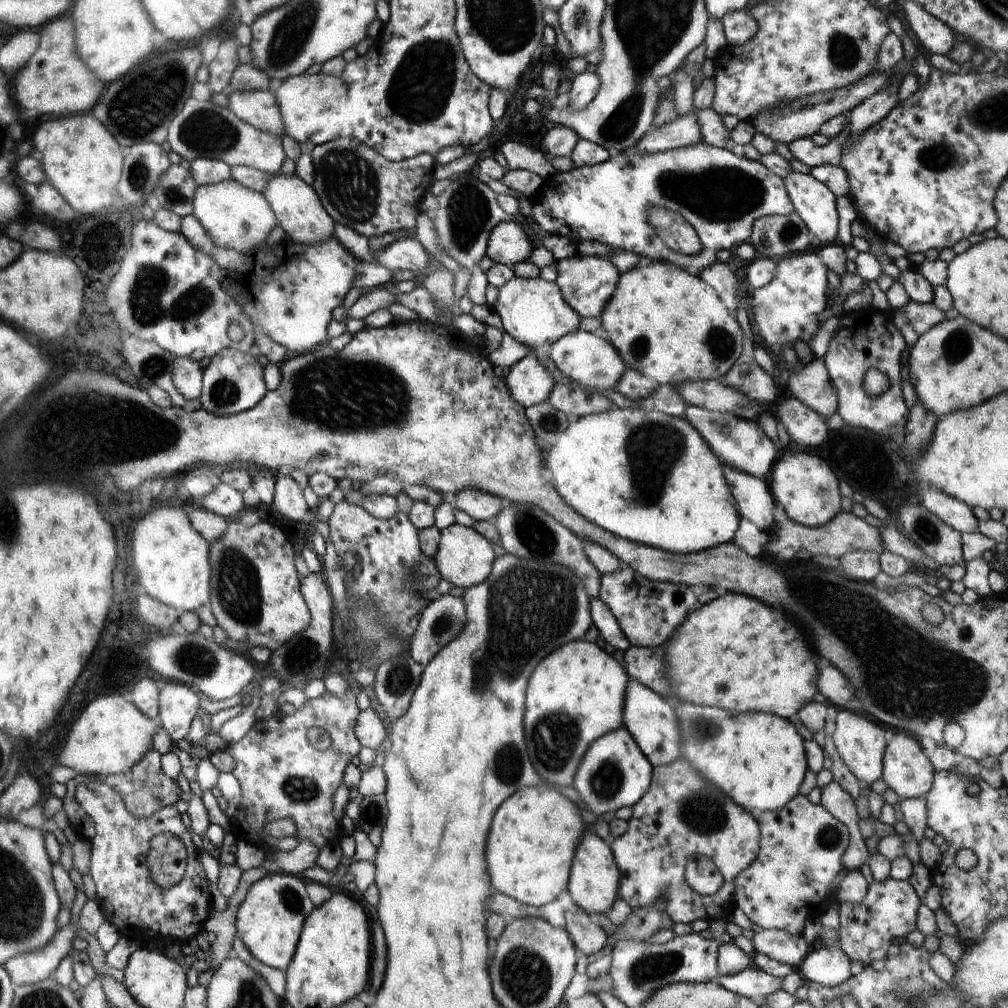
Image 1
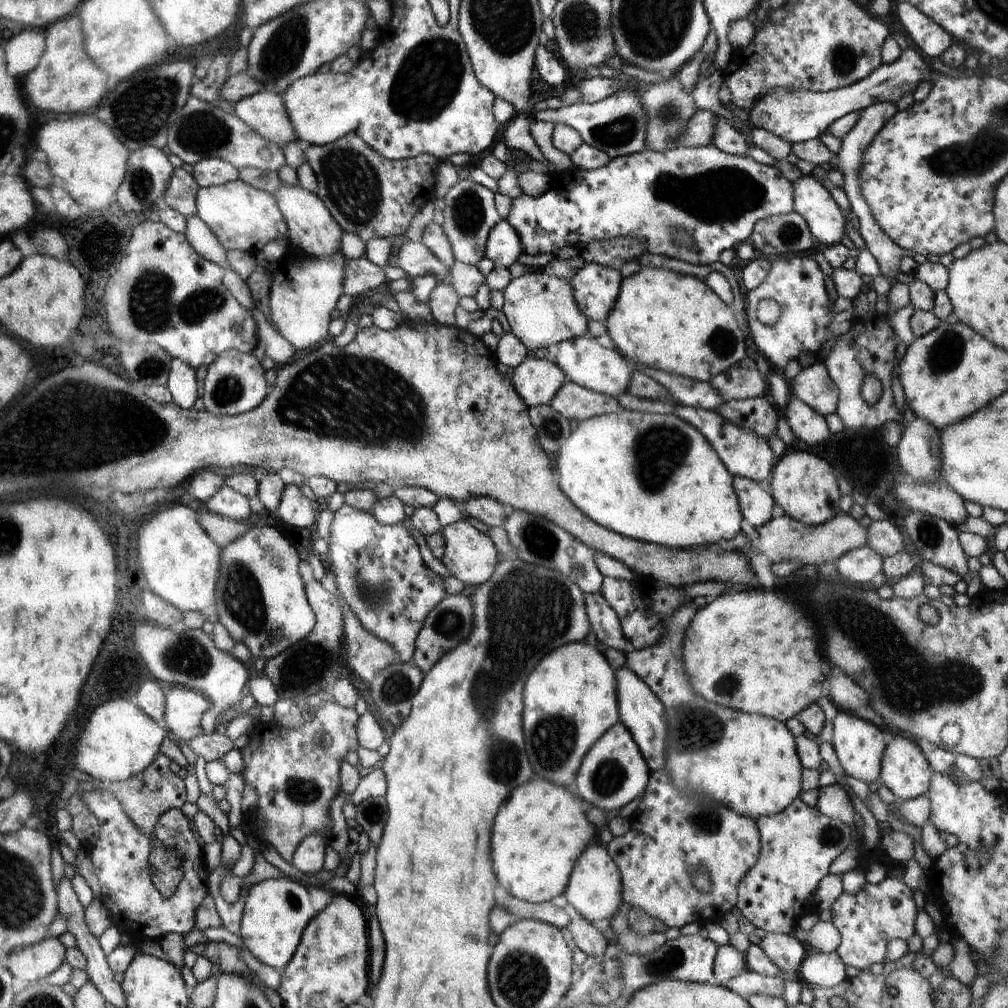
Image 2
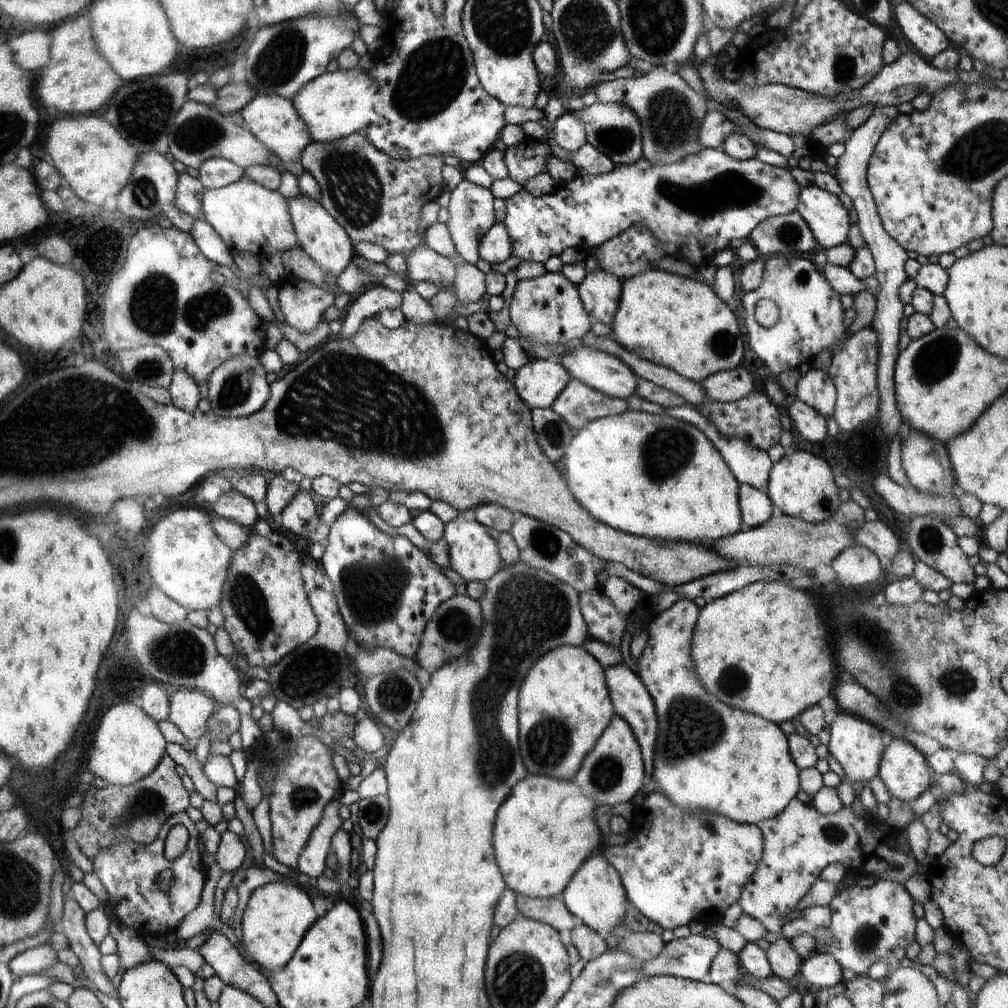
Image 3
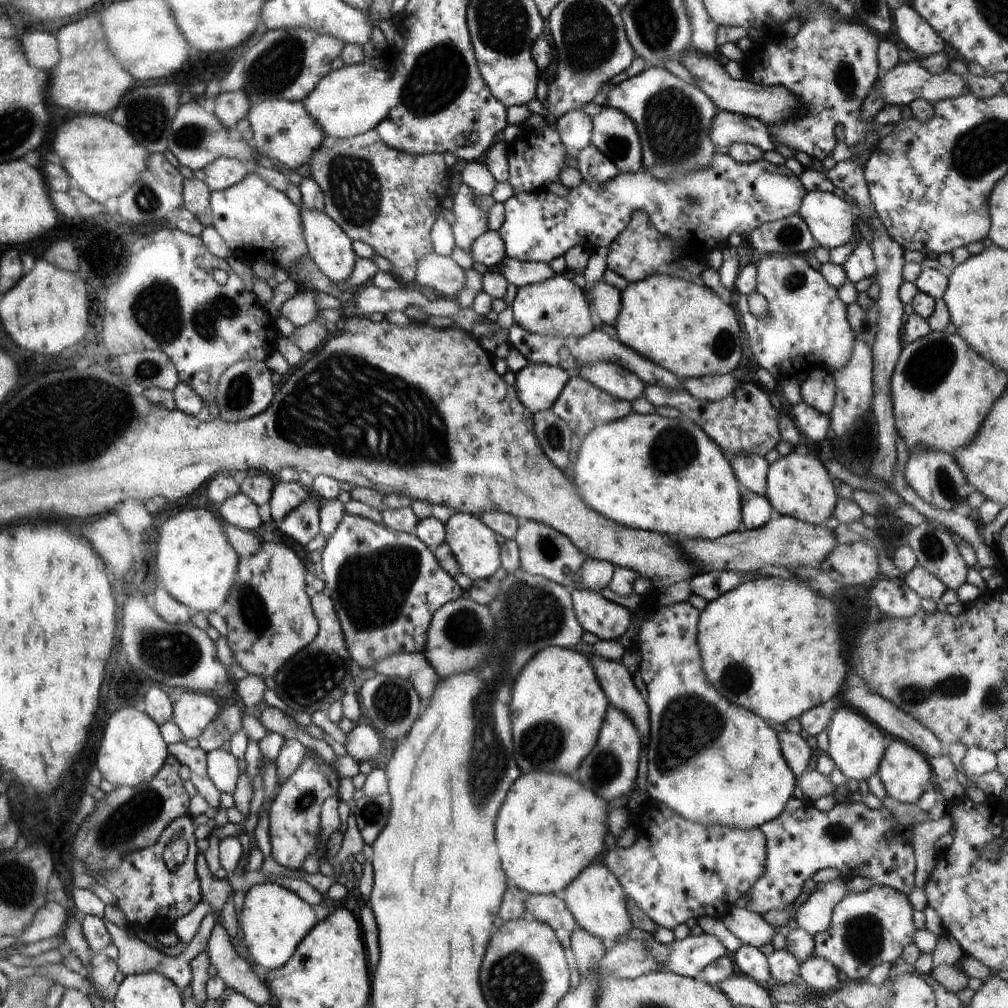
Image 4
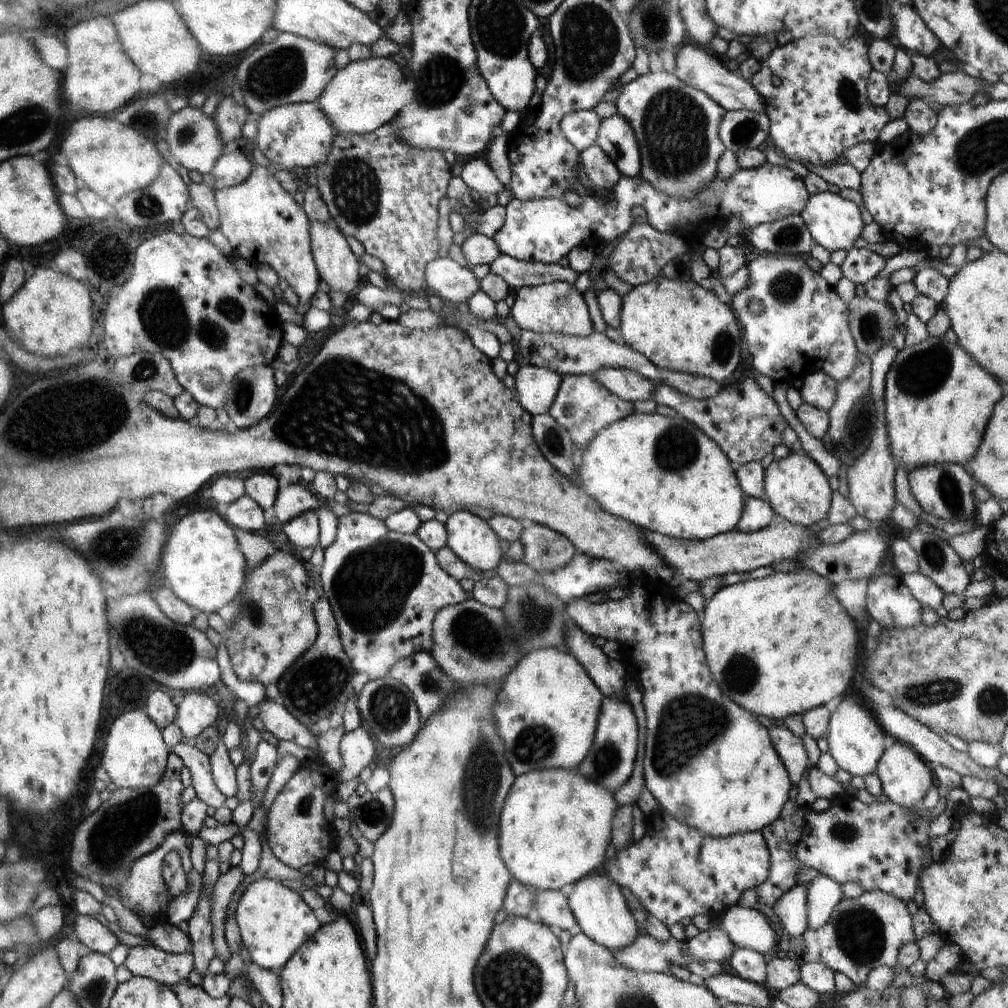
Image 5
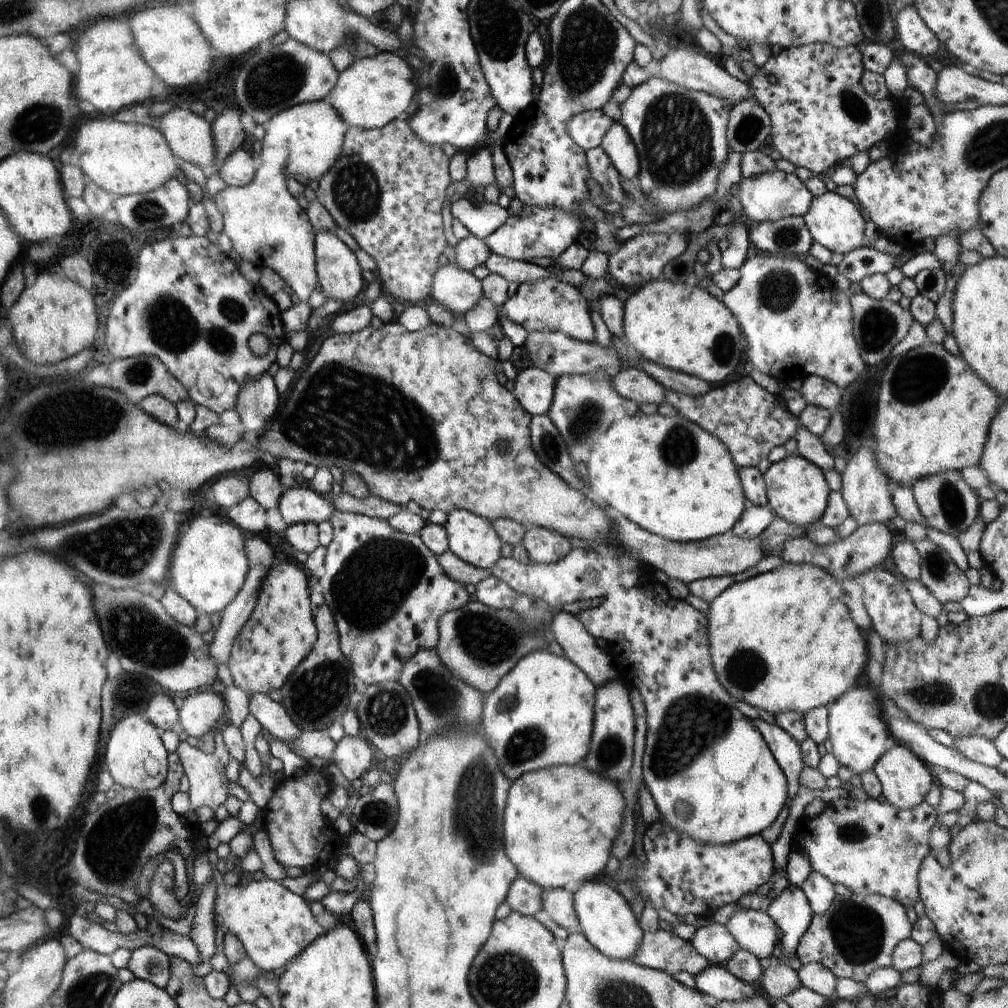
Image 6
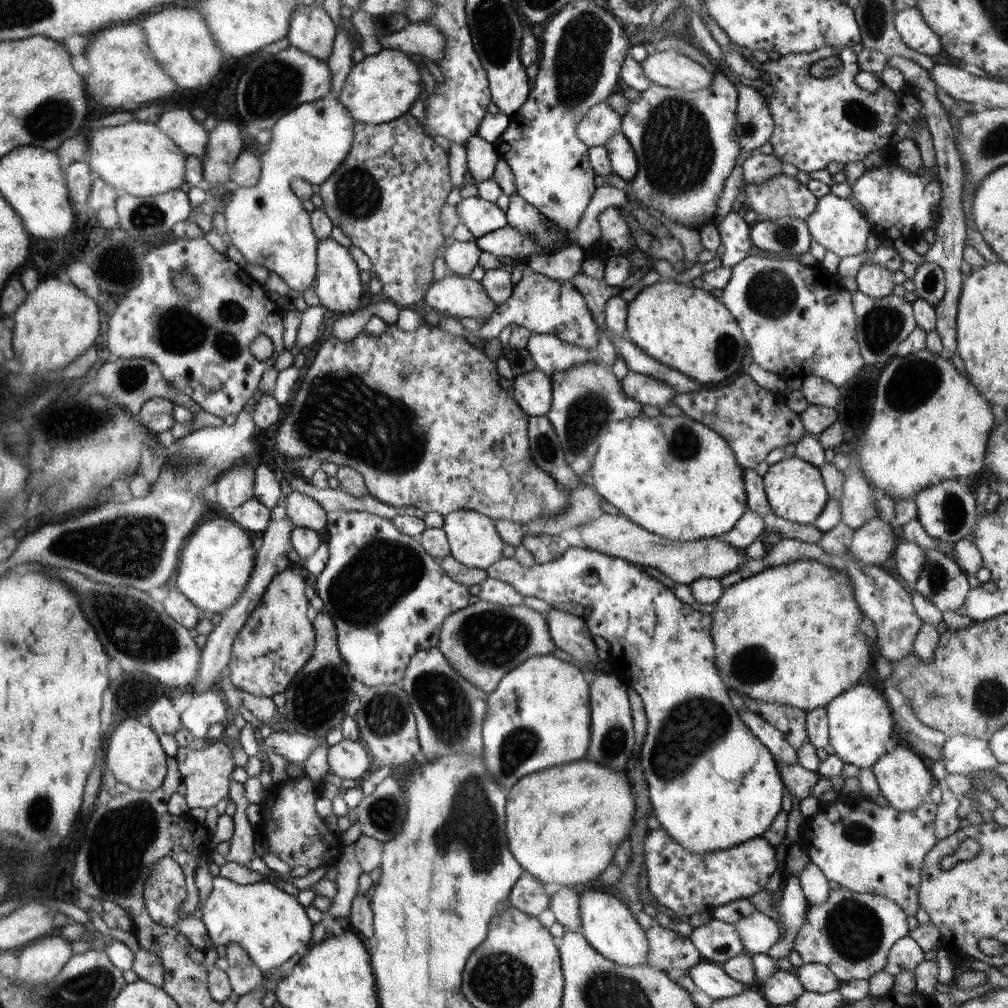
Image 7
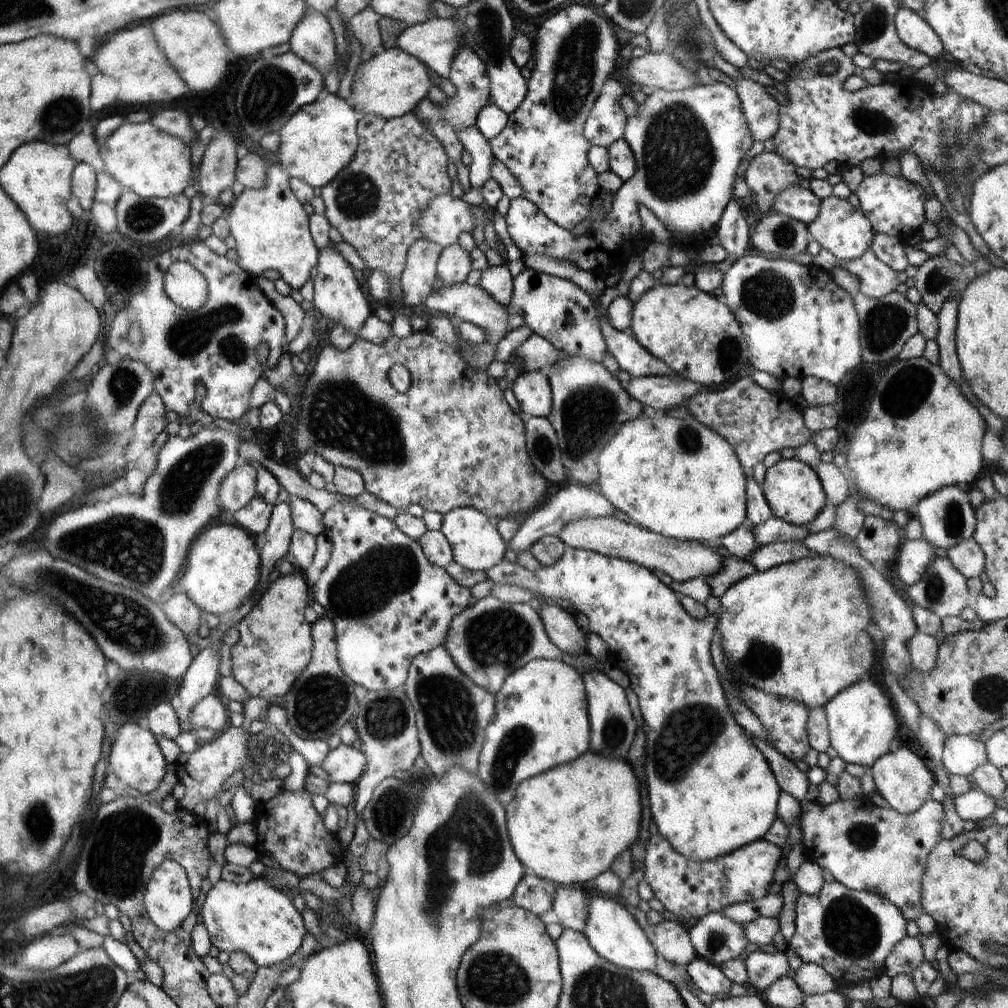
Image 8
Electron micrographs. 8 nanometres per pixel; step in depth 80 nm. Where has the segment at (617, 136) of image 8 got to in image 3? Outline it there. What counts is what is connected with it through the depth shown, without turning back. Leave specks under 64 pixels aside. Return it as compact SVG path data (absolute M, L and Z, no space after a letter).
M571 111L563 113L553 123L552 137L560 148L570 153L577 151L587 143L585 126Z

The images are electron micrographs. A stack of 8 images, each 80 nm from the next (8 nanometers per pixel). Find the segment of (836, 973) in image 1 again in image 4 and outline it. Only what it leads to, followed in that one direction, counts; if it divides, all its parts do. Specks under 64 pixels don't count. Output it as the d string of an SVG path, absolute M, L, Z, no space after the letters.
M818 957L806 959L799 970L805 985L814 988L815 995L836 990L840 986L838 973L832 964Z

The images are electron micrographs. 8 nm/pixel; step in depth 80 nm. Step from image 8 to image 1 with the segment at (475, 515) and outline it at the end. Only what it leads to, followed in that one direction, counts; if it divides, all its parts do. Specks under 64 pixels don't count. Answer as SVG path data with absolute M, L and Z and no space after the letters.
M455 522L453 525L441 530L439 547L433 560L442 579L454 584L455 587L464 587L466 589L472 585L482 584L487 580L492 572L495 558L489 540L486 540L472 527L465 527Z

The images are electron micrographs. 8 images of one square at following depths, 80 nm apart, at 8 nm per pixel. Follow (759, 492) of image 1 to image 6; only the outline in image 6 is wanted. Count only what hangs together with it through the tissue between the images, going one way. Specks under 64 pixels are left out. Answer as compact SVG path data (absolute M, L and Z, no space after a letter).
M746 501L744 512L731 531L738 538L754 539L768 528L773 516L769 506L756 506Z

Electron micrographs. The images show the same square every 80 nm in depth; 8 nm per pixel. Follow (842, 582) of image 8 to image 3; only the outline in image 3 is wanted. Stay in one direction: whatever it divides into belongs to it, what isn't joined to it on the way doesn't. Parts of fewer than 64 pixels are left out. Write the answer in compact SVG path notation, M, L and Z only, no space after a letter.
M784 578L758 581L706 603L693 630L691 657L702 686L712 696L777 725L796 721L800 713L818 705L824 696L833 695L839 680L840 670L836 658L832 660L824 616L818 614L818 602Z

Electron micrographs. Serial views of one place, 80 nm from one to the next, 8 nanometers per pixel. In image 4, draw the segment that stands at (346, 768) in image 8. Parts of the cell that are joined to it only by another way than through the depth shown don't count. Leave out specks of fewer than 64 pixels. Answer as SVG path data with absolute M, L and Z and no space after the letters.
M362 722L347 733L343 753L358 766L364 760L370 762L372 758L378 756L380 744L382 744L382 736L366 722Z

